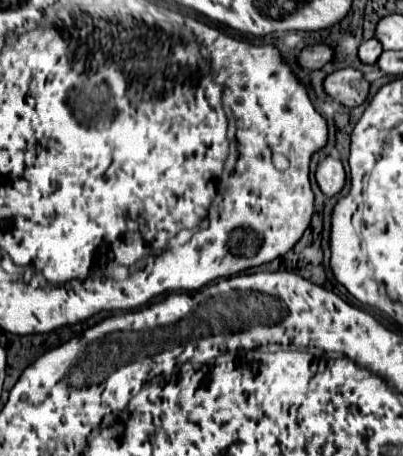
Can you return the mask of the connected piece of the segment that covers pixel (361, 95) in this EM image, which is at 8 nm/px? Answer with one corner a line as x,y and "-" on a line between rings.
340,69
326,77
326,93
336,97
346,107
358,107
366,103
370,93
370,81
358,69

